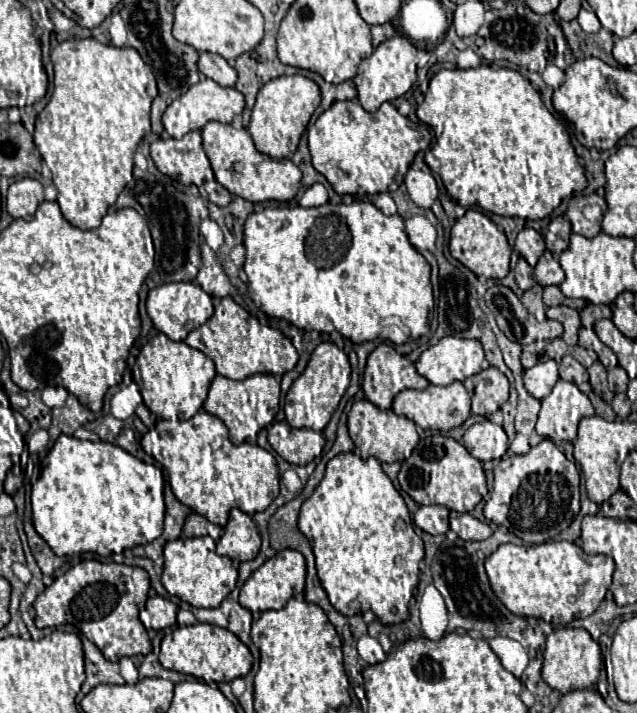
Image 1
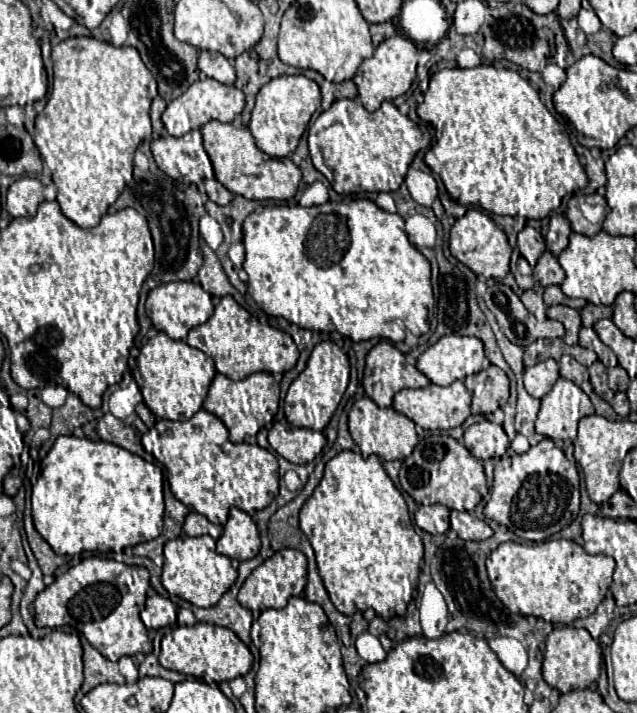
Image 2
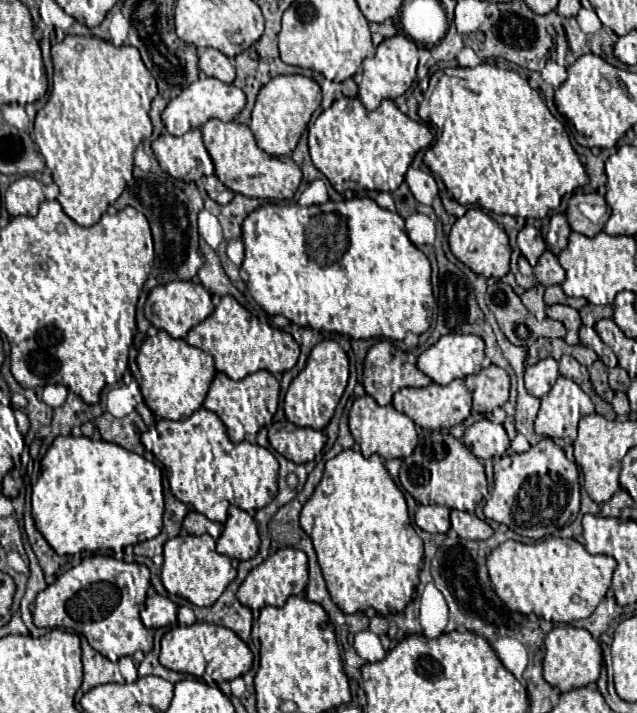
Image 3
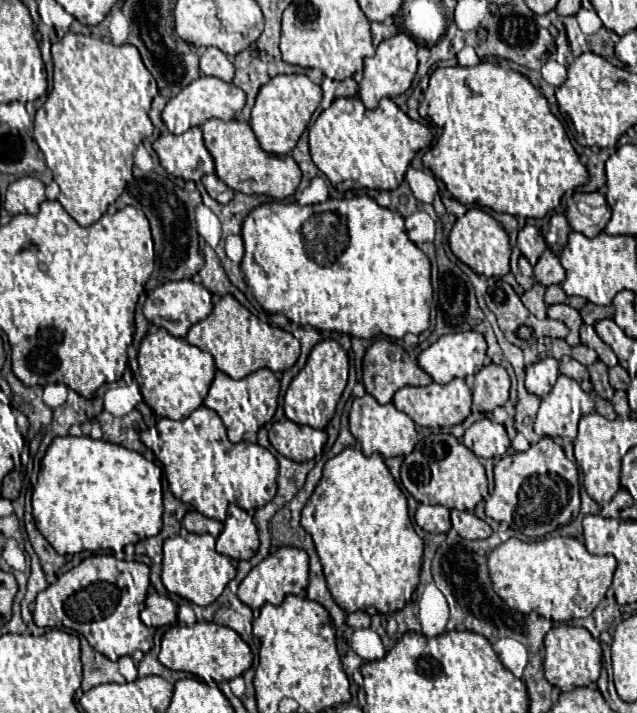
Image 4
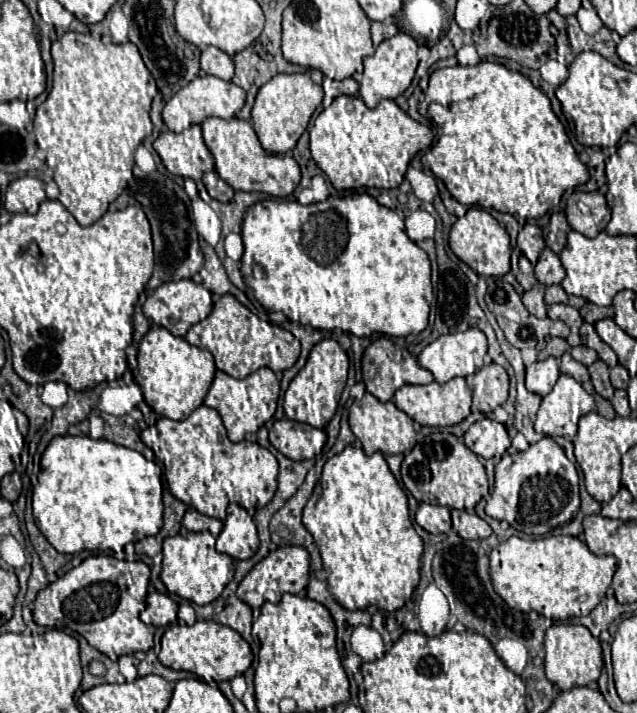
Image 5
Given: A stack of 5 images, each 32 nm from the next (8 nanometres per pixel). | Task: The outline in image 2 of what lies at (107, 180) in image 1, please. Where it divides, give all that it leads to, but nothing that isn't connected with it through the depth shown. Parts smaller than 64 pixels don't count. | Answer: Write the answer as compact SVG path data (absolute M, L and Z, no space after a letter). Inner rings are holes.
M74 36L52 48L54 90L44 110L36 116L34 144L52 170L62 212L80 228L92 228L116 202L126 182L133 179L133 158L142 138L152 134L150 102L158 94L156 80L132 46L112 46L94 36Z

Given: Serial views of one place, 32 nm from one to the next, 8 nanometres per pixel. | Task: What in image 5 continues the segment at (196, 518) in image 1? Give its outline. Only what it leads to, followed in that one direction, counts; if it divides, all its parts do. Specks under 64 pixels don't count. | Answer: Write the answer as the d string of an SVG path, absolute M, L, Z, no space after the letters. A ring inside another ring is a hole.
M190 508L190 510L184 514L182 526L184 526L186 530L190 530L190 532L204 532L204 530L208 530L208 526L206 526L206 516L200 514L200 512L194 510L194 508Z

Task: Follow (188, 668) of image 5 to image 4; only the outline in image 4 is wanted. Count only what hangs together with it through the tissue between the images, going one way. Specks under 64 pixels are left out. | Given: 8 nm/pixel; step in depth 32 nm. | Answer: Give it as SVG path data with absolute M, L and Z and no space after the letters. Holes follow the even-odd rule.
M196 622L194 626L172 626L162 636L162 650L158 660L170 670L190 672L206 682L224 682L242 676L252 666L250 646L228 626L214 622Z

